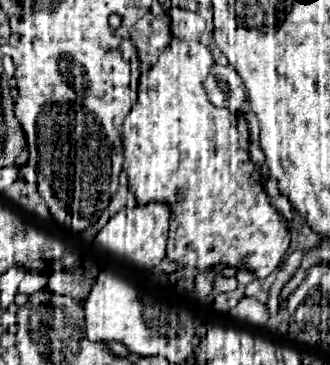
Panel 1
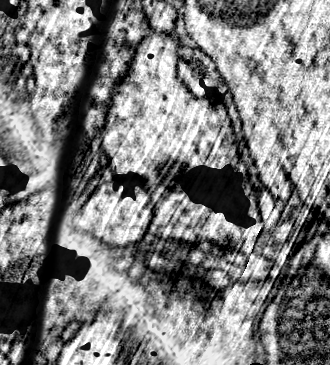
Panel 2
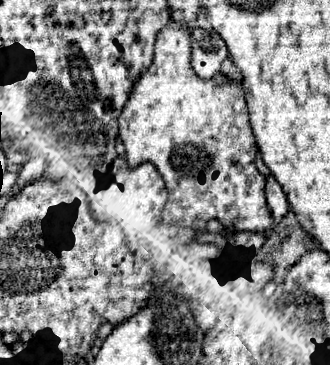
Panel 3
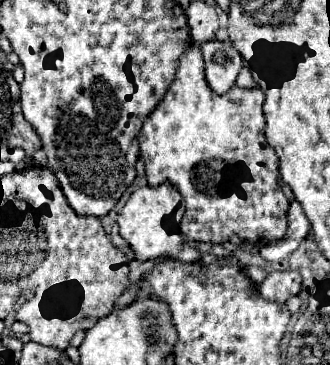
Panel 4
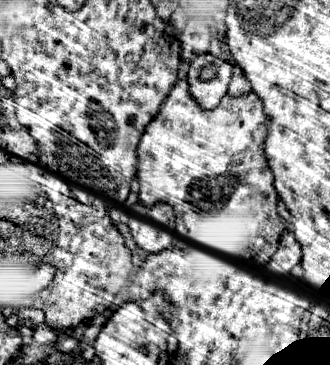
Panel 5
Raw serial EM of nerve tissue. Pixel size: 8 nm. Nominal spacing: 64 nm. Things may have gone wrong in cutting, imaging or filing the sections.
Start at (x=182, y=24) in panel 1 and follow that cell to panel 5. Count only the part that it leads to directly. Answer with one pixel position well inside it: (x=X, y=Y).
(x=195, y=39)

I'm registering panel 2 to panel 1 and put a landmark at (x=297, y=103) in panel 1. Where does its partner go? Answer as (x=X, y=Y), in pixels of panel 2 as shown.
(x=278, y=94)

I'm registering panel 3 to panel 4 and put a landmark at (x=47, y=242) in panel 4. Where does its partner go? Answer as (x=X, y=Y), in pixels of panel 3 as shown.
(x=66, y=256)

